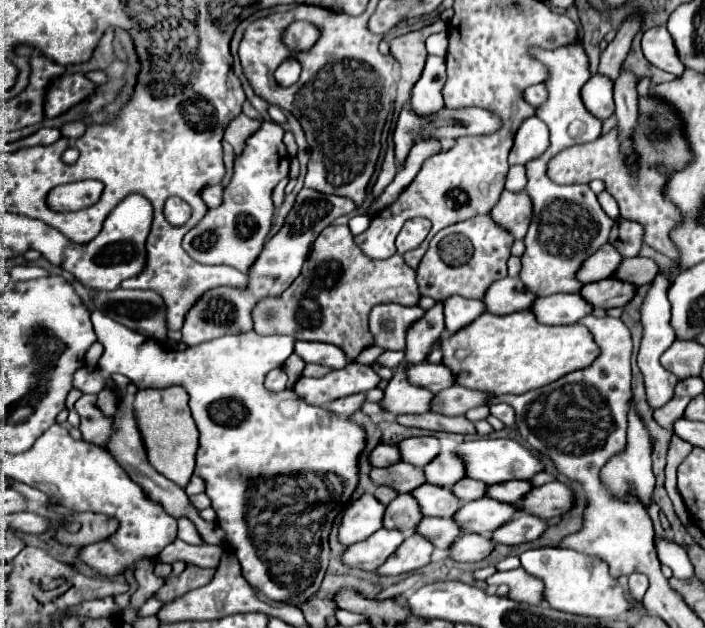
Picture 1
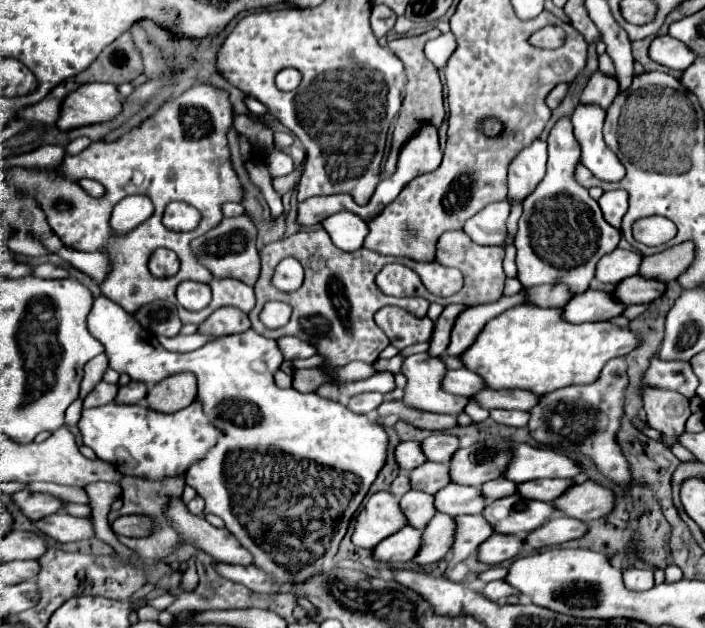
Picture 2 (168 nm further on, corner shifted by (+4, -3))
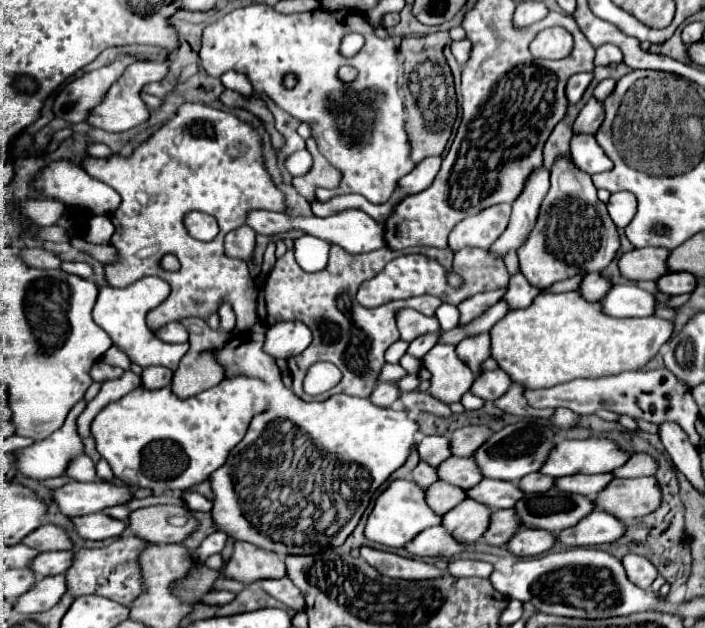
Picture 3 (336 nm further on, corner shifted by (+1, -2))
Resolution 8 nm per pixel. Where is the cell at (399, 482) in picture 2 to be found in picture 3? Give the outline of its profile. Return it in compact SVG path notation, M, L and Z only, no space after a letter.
M419 463L413 473L411 473L411 481L417 483L419 487L429 487L431 483L437 481L437 475L435 475L435 467L431 469L431 465L427 463Z

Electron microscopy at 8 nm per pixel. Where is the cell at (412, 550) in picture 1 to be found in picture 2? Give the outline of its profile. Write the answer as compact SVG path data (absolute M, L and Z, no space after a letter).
M436 514L430 524L424 528L424 536L422 536L422 548L418 552L418 556L414 558L414 562L420 564L428 564L428 562L438 562L442 560L452 544L454 544L454 534L456 534L456 522L450 516L444 514Z

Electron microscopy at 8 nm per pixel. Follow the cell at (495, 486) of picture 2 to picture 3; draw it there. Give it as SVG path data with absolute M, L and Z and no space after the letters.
M531 473L531 475L525 475L517 485L523 493L543 493L543 491L549 491L553 487L553 481L555 481L553 477Z

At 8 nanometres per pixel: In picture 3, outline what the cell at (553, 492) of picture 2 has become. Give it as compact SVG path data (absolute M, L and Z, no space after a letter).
M611 473L603 475L569 475L569 477L559 477L555 479L555 487L565 493L577 493L577 495L597 495L609 481L613 479Z

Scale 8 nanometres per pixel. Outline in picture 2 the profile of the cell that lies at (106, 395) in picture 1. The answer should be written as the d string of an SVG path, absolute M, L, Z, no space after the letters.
M132 380L128 386L122 386L120 388L120 392L118 392L118 402L124 402L124 404L140 404L140 402L144 402L144 398L146 398L146 392L148 392L148 386L146 384L140 384L140 382L136 382L136 380Z

